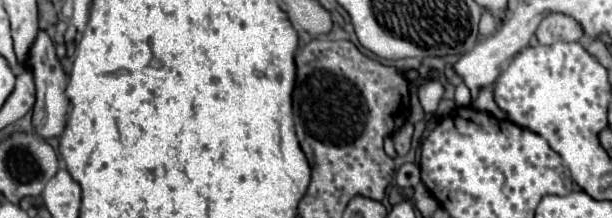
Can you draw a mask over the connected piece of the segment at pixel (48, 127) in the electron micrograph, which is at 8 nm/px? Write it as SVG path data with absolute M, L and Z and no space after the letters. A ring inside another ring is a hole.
M39 30L33 46L29 48L29 56L25 66L33 72L33 80L35 80L35 106L33 106L33 126L35 132L41 140L49 140L49 138L59 138L63 134L65 122L69 118L69 110L71 104L65 96L65 84L67 84L67 76L65 70L55 54L55 46L51 42L51 38L47 36L45 30Z

